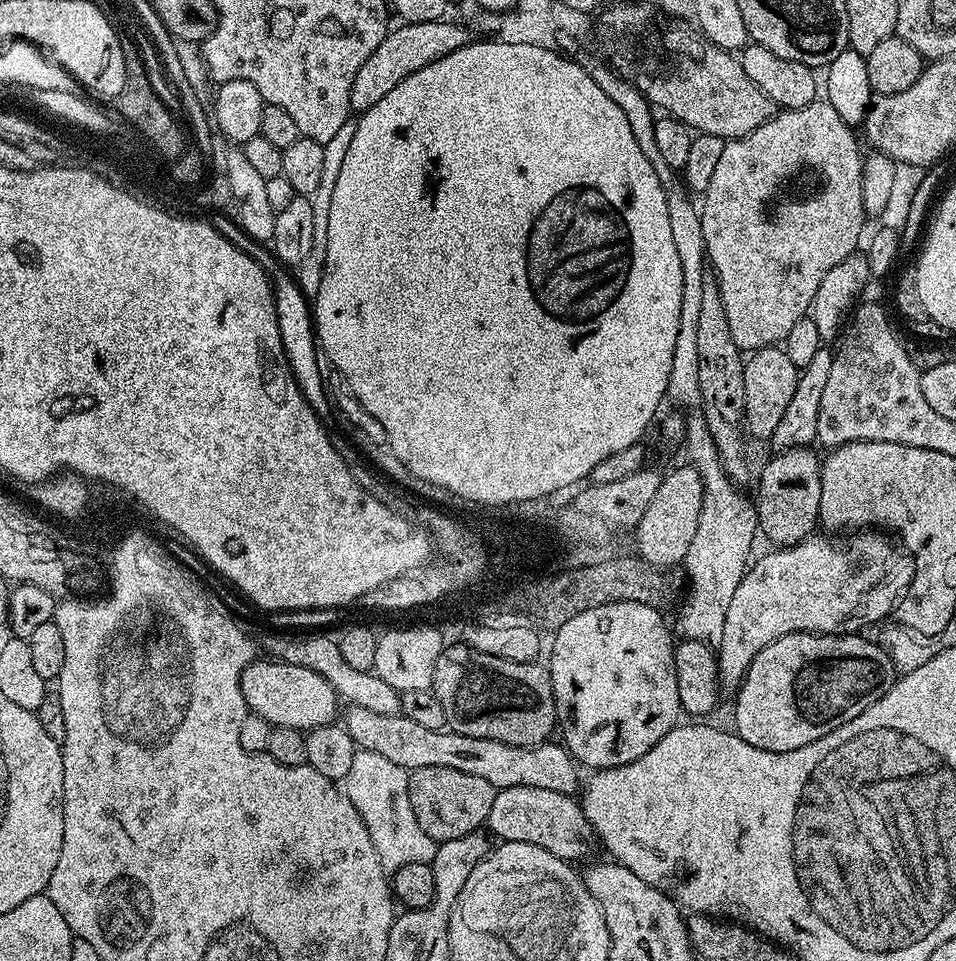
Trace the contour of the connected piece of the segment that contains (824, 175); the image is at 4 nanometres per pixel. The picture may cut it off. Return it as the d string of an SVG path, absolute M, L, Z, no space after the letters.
M818 98L805 108L789 108L781 111L775 118L768 120L749 136L741 136L739 140L725 143L722 158L718 158L718 166L710 178L710 186L702 193L704 208L699 209L704 235L704 250L707 263L716 277L716 285L722 294L722 306L726 306L726 318L730 322L730 334L736 345L742 350L770 348L783 342L798 320L809 315L818 286L834 266L838 266L847 256L855 253L860 247L860 235L864 232L866 215L862 196L862 174L865 157L860 152L860 144L856 141L854 128L838 116L833 106L824 98Z

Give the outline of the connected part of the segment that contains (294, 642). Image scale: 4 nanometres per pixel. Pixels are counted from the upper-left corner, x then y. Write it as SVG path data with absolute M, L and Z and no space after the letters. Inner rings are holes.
M276 634L280 636L268 636L262 640L264 648L269 657L282 660L286 664L294 666L306 666L306 670L314 670L314 674L322 674L326 682L336 691L337 697L345 705L363 706L366 710L371 710L374 714L401 714L400 711L400 693L390 682L382 682L382 678L377 676L375 671L367 672L358 670L355 666L349 666L346 658L342 658L342 650L335 639L324 634L292 634L287 640L287 635Z

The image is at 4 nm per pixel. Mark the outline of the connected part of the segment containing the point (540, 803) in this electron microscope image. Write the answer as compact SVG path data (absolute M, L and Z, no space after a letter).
M538 786L499 789L486 828L493 837L497 836L497 841L530 842L530 846L542 846L542 850L550 850L550 854L569 862L587 861L592 847L598 844L590 822L571 795L558 794L558 790L538 790Z

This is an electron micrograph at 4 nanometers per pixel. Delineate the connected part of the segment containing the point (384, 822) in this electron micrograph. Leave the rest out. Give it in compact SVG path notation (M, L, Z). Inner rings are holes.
M358 750L354 754L353 764L350 765L350 774L346 774L346 778L342 781L342 791L345 796L350 798L350 802L354 802L358 814L362 814L362 820L366 822L366 828L370 830L374 850L378 850L380 865L388 874L396 872L402 866L410 866L410 862L431 864L436 853L437 843L418 826L413 807L410 806L409 787L407 785L409 773L409 769L389 762L382 754L374 754L374 750Z

